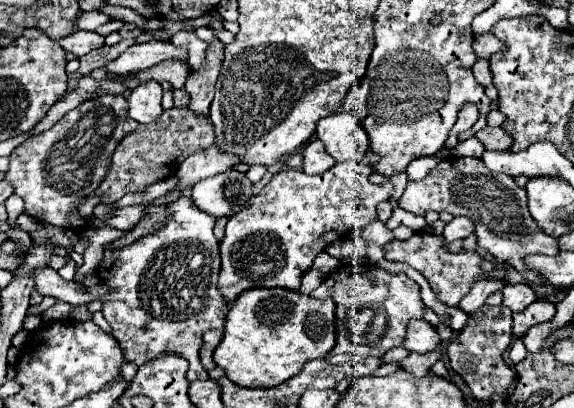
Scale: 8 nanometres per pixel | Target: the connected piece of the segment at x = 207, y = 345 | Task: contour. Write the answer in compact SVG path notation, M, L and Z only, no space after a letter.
M208 330L208 332L204 334L204 338L202 338L200 362L202 362L202 366L204 366L206 370L212 370L212 368L216 366L216 364L214 364L214 360L212 360L212 354L214 354L216 346L220 344L222 334L224 334L224 330Z

